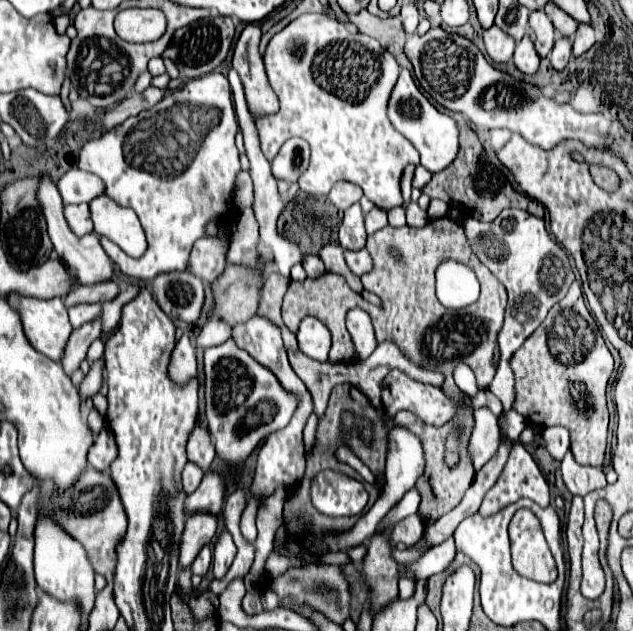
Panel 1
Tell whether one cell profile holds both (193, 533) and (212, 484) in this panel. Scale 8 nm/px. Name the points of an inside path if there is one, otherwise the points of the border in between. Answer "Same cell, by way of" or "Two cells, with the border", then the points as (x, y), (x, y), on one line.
Two cells, with the border (186, 518), (190, 518), (192, 514), (197, 514), (200, 512), (210, 513), (211, 515), (216, 516)

